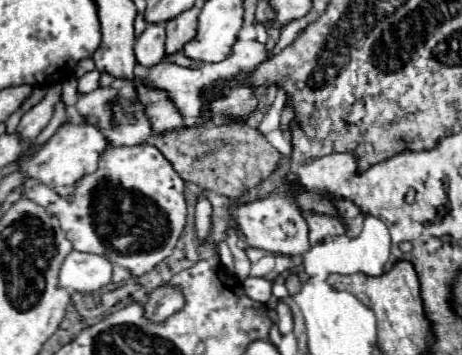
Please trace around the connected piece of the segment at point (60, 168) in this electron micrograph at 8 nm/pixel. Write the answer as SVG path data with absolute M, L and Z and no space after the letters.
M87 119L81 123L61 123L61 127L55 131L55 135L31 157L29 161L29 177L45 183L47 187L53 187L57 195L65 199L73 199L73 191L77 187L77 181L97 169L101 153L107 149L109 141L105 135L95 129Z

